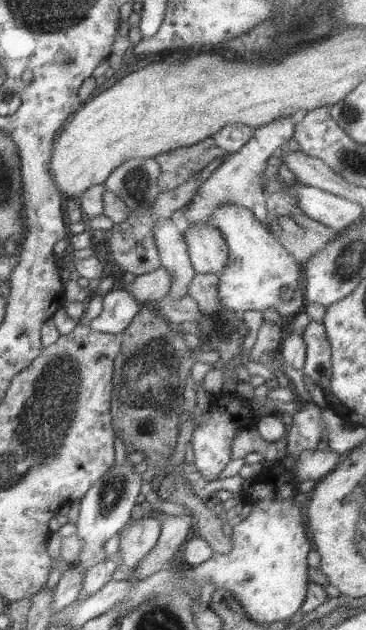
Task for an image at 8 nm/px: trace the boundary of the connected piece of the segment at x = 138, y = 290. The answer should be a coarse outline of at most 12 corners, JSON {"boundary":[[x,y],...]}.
{"boundary":[[163,266],[136,275],[127,290],[135,301],[165,296],[170,275]]}

